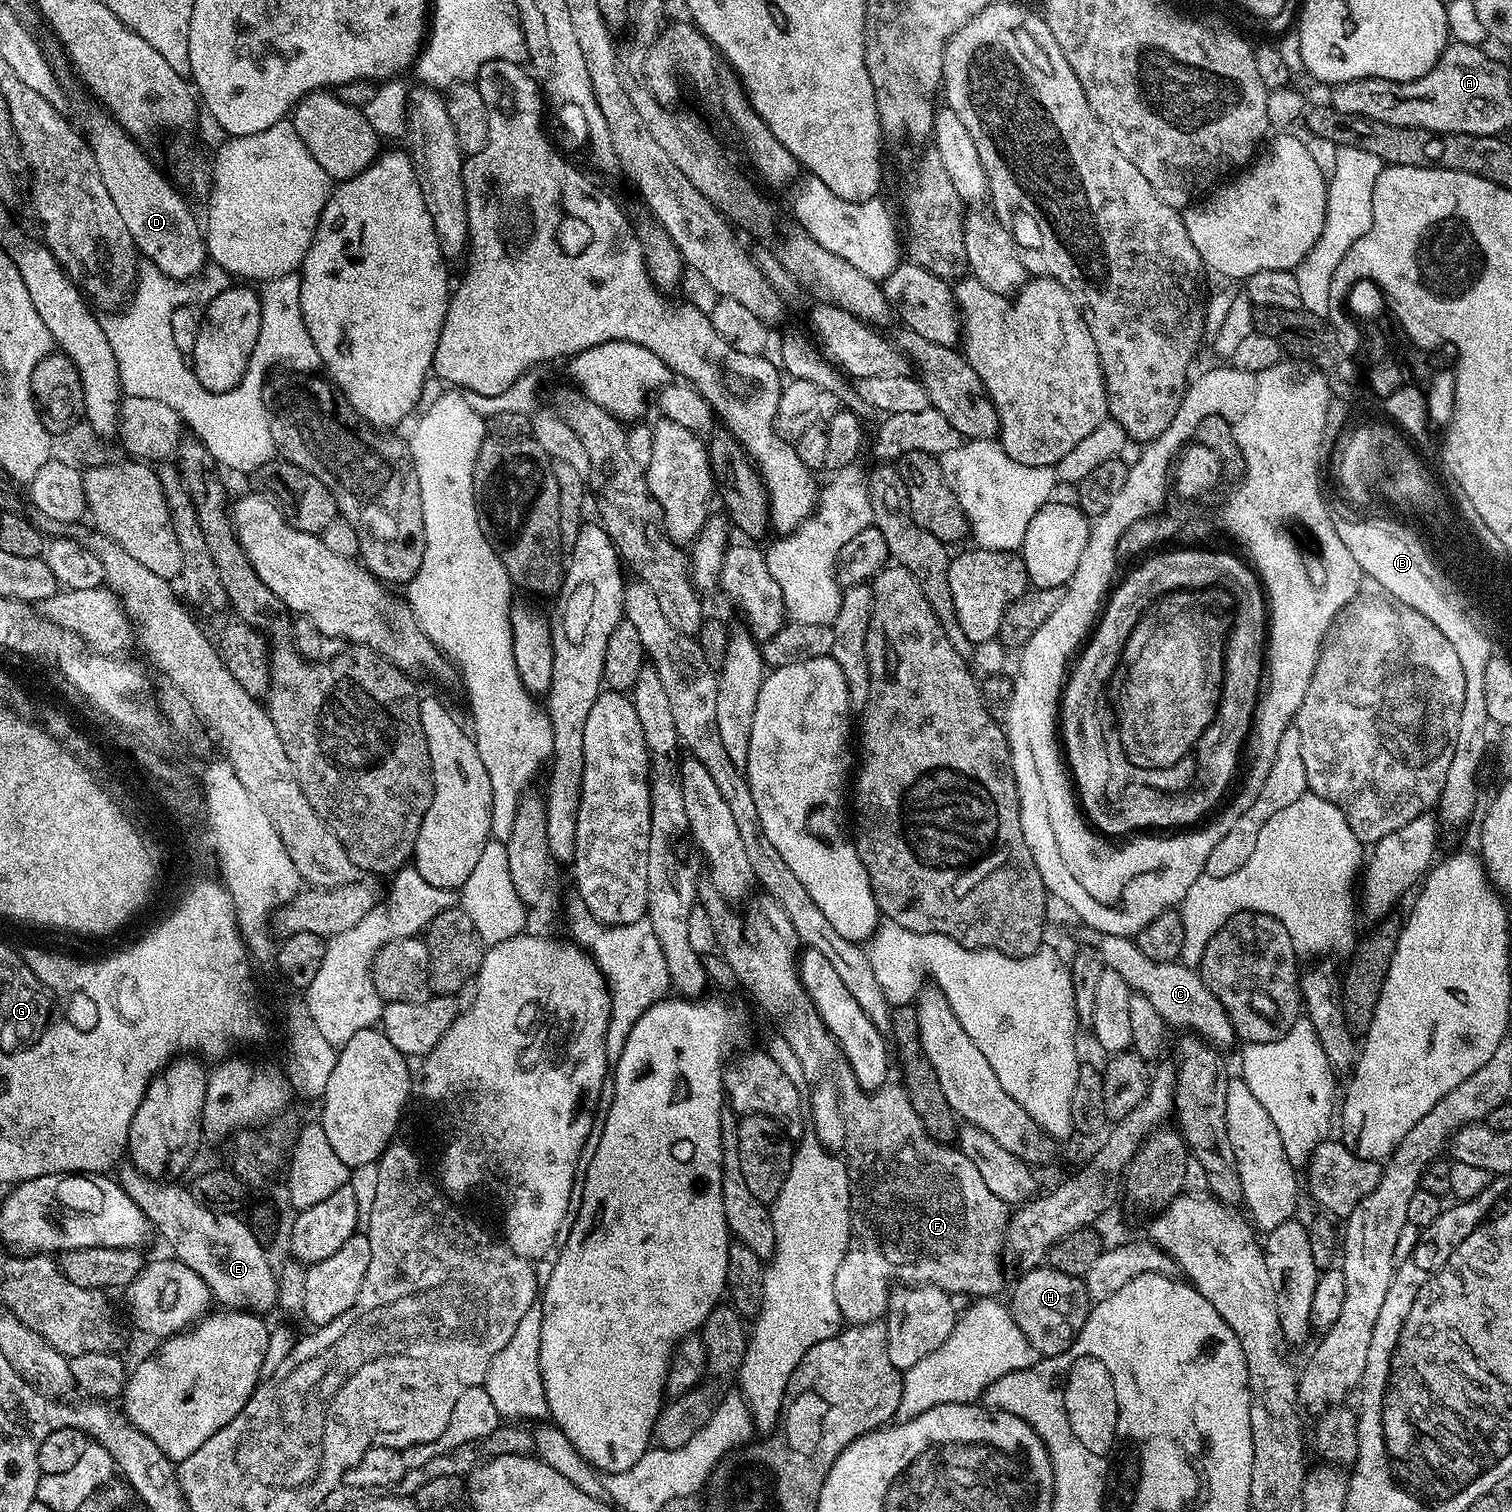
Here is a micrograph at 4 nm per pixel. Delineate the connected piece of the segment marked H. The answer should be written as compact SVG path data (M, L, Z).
M1049 1266L1029 1268L1012 1288L1010 1307L1018 1330L1041 1357L1062 1354L1078 1338L1090 1311L1088 1291L1083 1279Z

